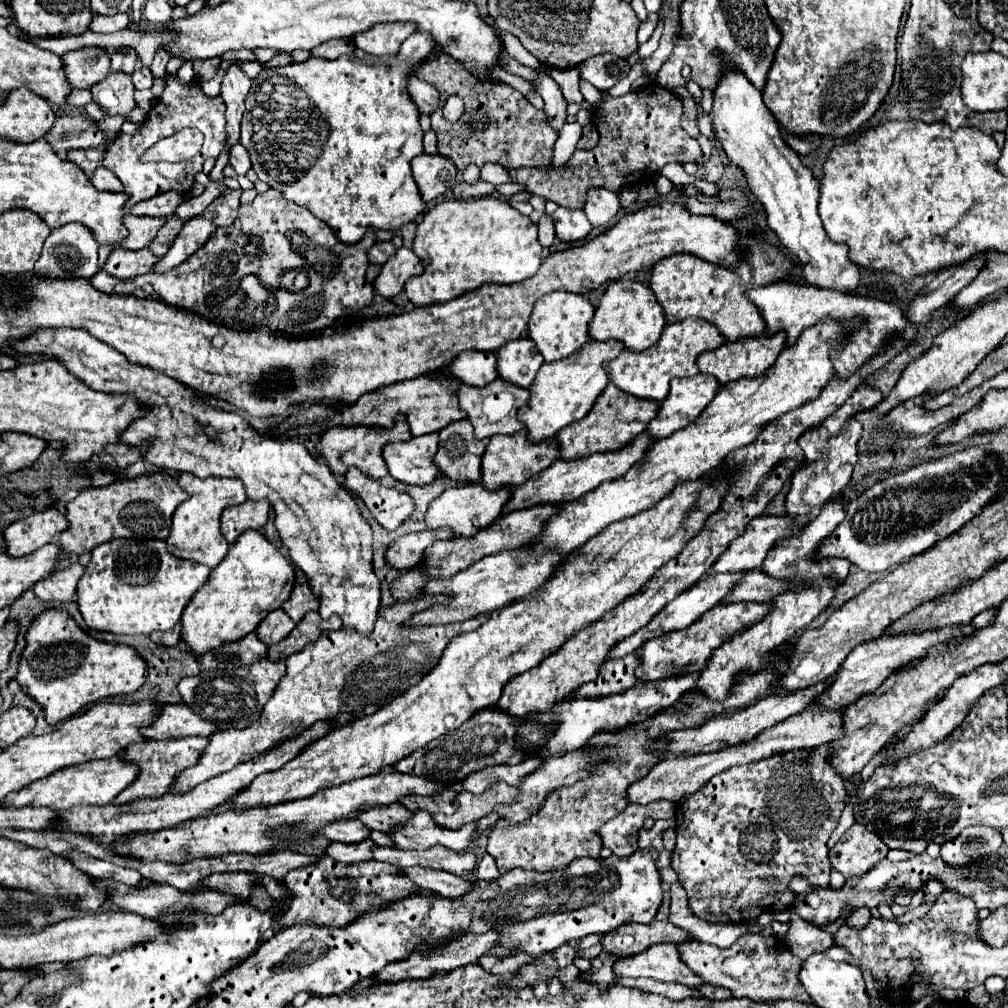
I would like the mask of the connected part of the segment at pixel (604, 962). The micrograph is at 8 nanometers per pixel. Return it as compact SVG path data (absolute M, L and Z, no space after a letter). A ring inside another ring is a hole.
M602 951L598 957L592 959L592 967L590 971L582 973L582 977L588 981L588 983L594 983L598 985L600 991L606 991L606 987L612 987L616 985L616 975L612 971L614 963L620 959L620 955L610 955L608 951Z

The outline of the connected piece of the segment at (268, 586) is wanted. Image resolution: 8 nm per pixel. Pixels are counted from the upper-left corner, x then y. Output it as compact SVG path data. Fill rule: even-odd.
M246 531L234 545L230 545L226 559L210 571L206 587L202 587L190 601L190 607L186 607L180 639L196 657L224 643L234 643L252 633L270 611L280 609L290 597L292 587L294 569L290 561L270 545L260 531Z

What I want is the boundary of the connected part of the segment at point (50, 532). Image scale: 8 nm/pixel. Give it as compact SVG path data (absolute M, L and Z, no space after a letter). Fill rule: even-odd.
M46 509L20 521L14 521L2 531L2 537L6 541L8 555L24 557L40 549L42 545L52 543L58 533L66 531L66 527L68 519L58 509Z

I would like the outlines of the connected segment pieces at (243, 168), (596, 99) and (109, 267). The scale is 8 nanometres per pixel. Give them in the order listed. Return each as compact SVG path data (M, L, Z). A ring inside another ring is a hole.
M238 143L232 151L230 151L230 165L234 167L234 171L238 175L246 175L250 171L250 157L248 157L248 151Z
M580 79L580 93L582 93L582 97L594 107L598 107L602 101L604 101L604 97L602 97L602 93L598 91L598 89L594 89L590 83L586 83L584 79Z
M116 247L108 261L106 261L106 273L118 279L134 279L138 275L150 273L154 263L158 263L160 257L156 257L150 249L138 249L138 251L128 251L122 247Z

